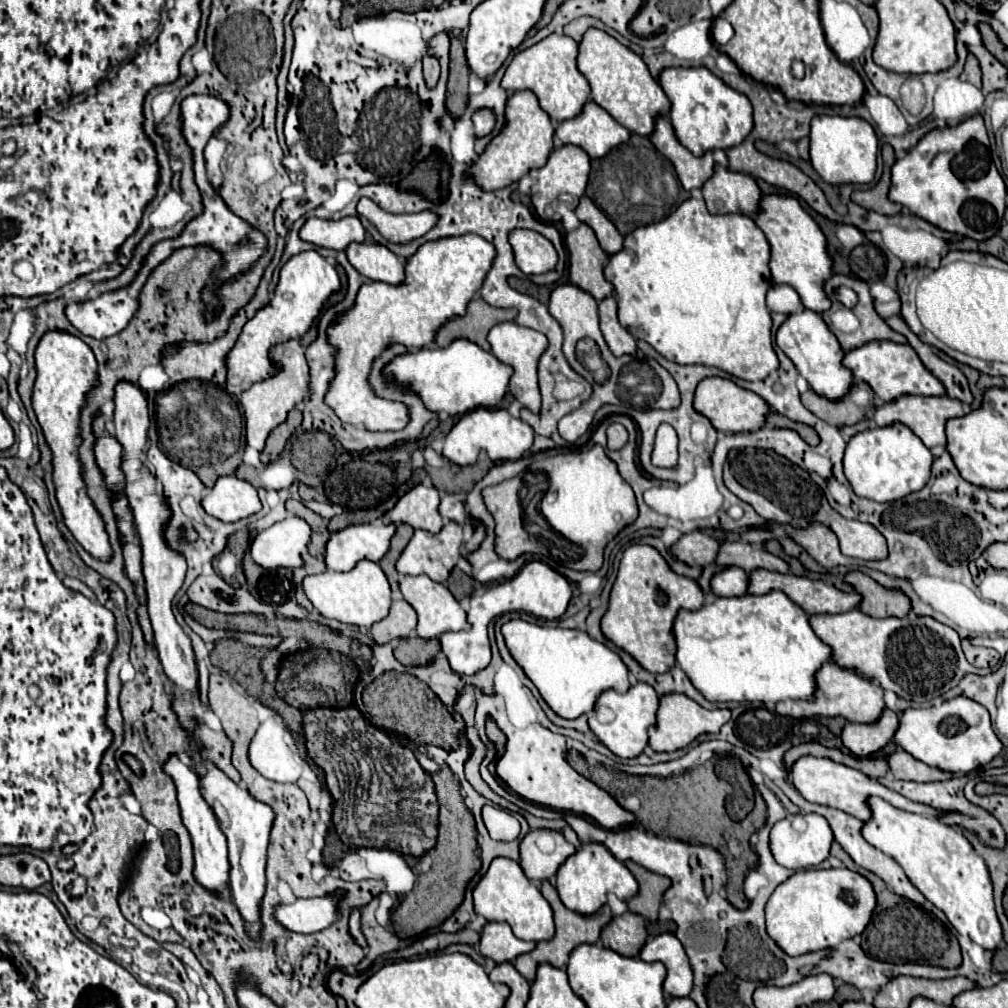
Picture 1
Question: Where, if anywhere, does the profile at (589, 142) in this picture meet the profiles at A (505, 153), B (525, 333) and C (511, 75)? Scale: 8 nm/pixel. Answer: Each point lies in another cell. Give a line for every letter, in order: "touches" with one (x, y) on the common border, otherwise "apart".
A: touches (554, 131)
B: apart
C: touches (576, 114)

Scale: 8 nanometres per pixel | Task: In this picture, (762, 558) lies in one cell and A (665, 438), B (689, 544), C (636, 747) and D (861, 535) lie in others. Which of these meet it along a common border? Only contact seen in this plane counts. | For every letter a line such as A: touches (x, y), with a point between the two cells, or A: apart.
A: apart
B: touches (716, 553)
C: apart
D: apart

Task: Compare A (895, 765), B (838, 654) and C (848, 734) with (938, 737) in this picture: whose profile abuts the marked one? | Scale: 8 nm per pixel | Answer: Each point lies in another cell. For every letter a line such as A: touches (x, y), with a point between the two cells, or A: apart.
A: touches (925, 762)
B: touches (923, 704)
C: touches (896, 727)

